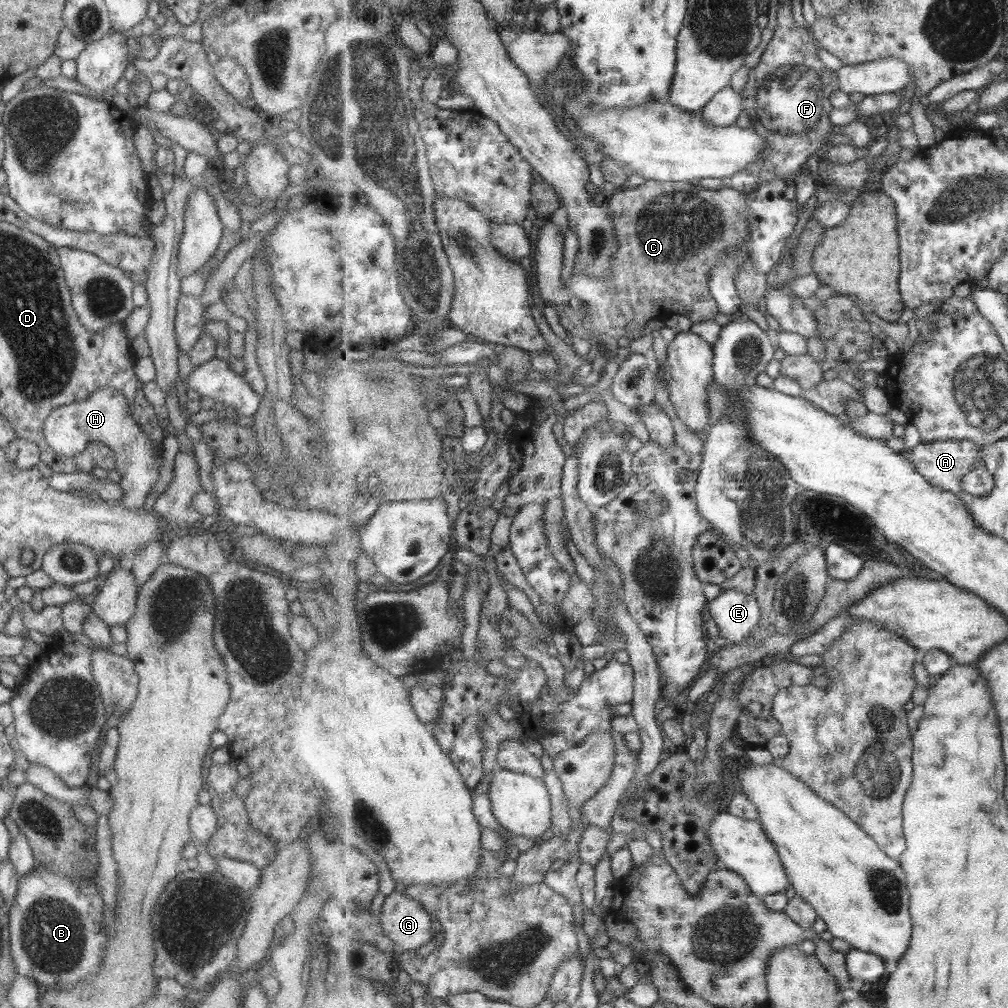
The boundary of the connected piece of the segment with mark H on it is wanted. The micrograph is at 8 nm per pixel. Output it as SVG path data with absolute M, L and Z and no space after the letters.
M108 389L93 391L85 400L54 408L44 420L42 430L46 444L60 456L77 456L81 454L81 451L89 443L97 442L109 447L113 451L115 471L121 477L118 483L122 488L123 495L121 495L121 499L117 503L121 508L125 508L125 510L139 510L143 506L146 496L150 493L151 488L153 488L153 485L159 478L162 458L159 458L153 442L137 426L138 424L135 422L133 415L130 414L128 402L122 395L122 392Z

